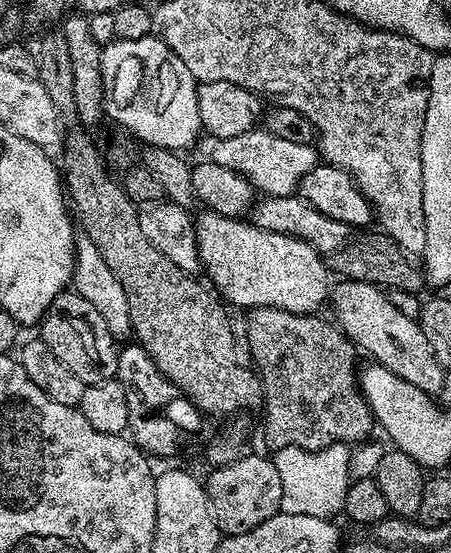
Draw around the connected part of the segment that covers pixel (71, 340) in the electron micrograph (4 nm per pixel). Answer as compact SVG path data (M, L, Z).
M75 290L56 295L41 318L38 331L39 339L50 346L50 354L54 354L54 358L64 363L73 374L78 374L85 386L115 377L119 358L117 337L106 330L106 322L98 315L98 310L94 310L94 306L90 306L90 302Z

